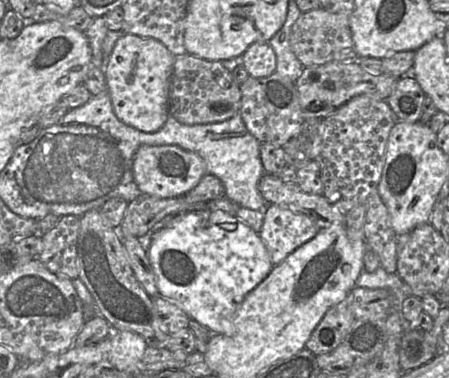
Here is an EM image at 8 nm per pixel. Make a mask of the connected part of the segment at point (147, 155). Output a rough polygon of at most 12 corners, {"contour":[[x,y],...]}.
{"contour":[[142,145],[133,176],[142,194],[183,196],[206,174],[198,154]]}

